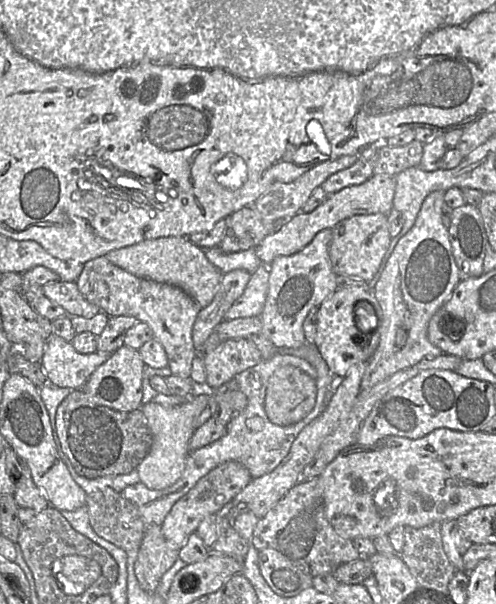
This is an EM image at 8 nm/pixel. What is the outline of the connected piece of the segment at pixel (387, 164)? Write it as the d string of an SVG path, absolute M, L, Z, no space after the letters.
M414 140L405 146L378 145L379 157L374 175L396 176L411 167L418 167L423 156L423 143Z

